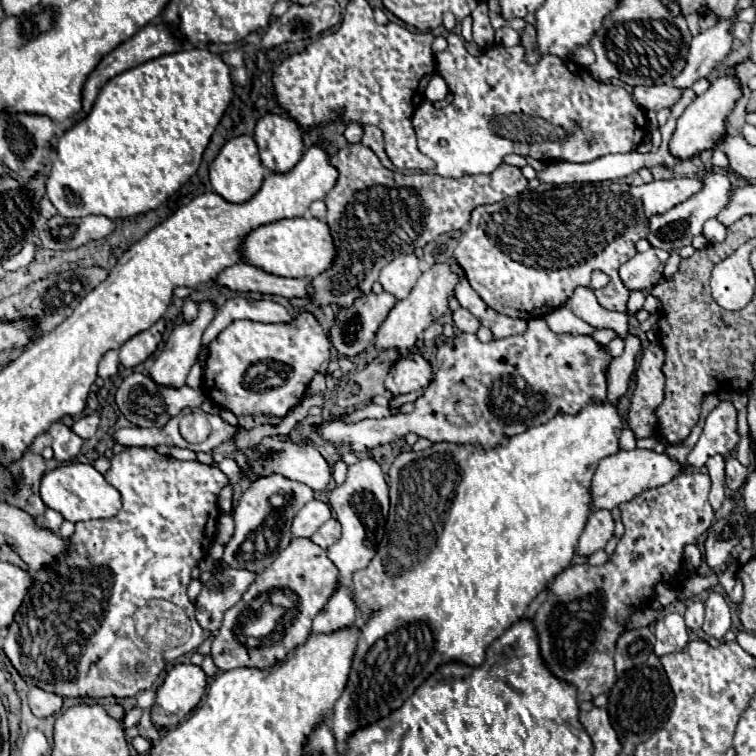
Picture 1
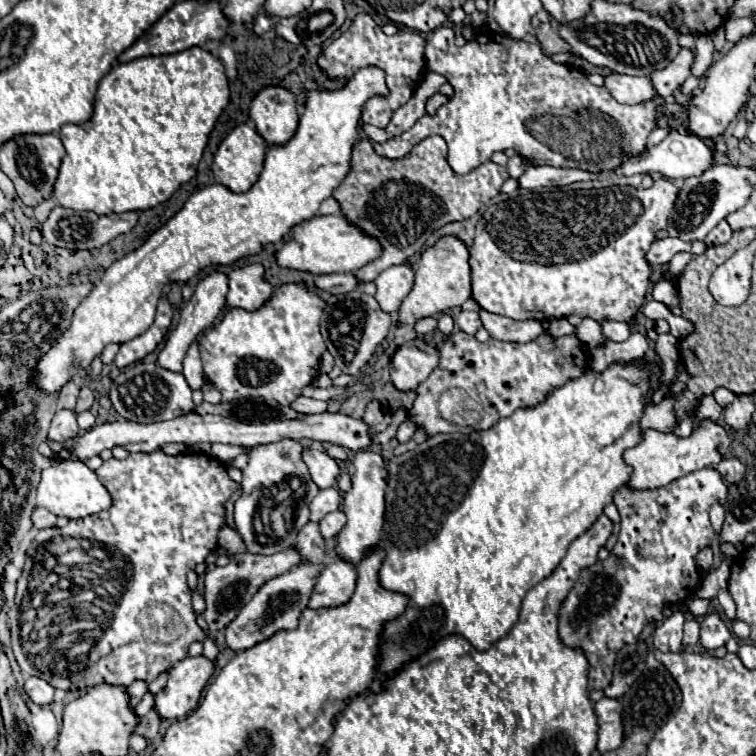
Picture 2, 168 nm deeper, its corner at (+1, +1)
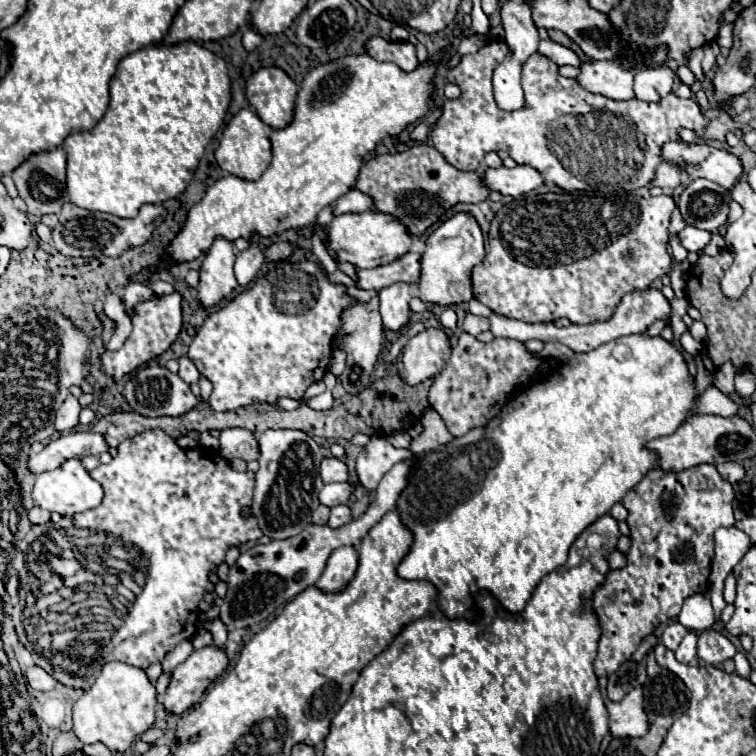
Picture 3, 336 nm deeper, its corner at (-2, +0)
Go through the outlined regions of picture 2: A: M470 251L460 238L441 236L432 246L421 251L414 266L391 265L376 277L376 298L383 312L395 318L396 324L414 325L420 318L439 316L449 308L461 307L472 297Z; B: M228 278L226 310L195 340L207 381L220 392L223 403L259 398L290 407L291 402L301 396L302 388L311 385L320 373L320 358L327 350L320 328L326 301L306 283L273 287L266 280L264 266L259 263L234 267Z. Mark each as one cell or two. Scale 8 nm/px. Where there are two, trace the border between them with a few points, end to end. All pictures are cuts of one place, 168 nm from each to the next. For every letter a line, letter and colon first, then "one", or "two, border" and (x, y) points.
A: two, border (414, 266), (412, 286), (399, 305), (395, 319)
B: two, border (273, 287), (269, 297), (256, 309), (226, 308)

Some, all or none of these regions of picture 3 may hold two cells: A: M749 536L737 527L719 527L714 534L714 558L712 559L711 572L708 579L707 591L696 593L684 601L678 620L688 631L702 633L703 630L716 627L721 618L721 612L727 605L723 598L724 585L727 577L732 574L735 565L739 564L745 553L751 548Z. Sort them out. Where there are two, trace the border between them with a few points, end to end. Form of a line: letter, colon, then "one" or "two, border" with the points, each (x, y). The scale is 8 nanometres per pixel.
A: two, border (706, 591), (709, 593), (714, 616), (718, 621)

